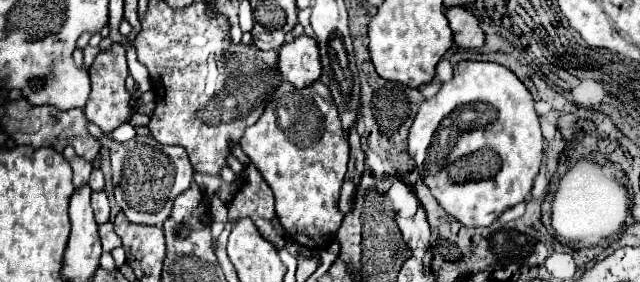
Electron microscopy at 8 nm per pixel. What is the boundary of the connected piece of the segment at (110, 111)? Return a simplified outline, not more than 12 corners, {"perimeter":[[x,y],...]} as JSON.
{"perimeter":[[122,45],[88,69],[86,119],[110,135],[134,113]]}

